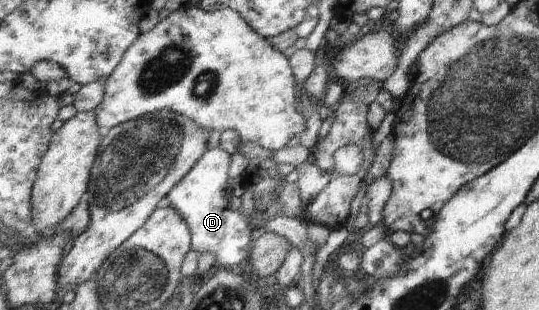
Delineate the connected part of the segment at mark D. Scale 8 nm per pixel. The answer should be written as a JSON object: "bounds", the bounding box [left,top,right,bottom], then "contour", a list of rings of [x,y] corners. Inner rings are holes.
{"bounds":[164,148,252,270],"contour":[[[213,148],[204,153],[199,164],[176,185],[175,189],[164,201],[168,207],[176,209],[184,221],[191,227],[193,251],[207,254],[212,252],[214,264],[232,269],[236,265],[240,270],[250,262],[252,230],[248,219],[238,210],[232,209],[232,186],[228,185],[228,169],[232,163],[232,155],[224,149]]]}

